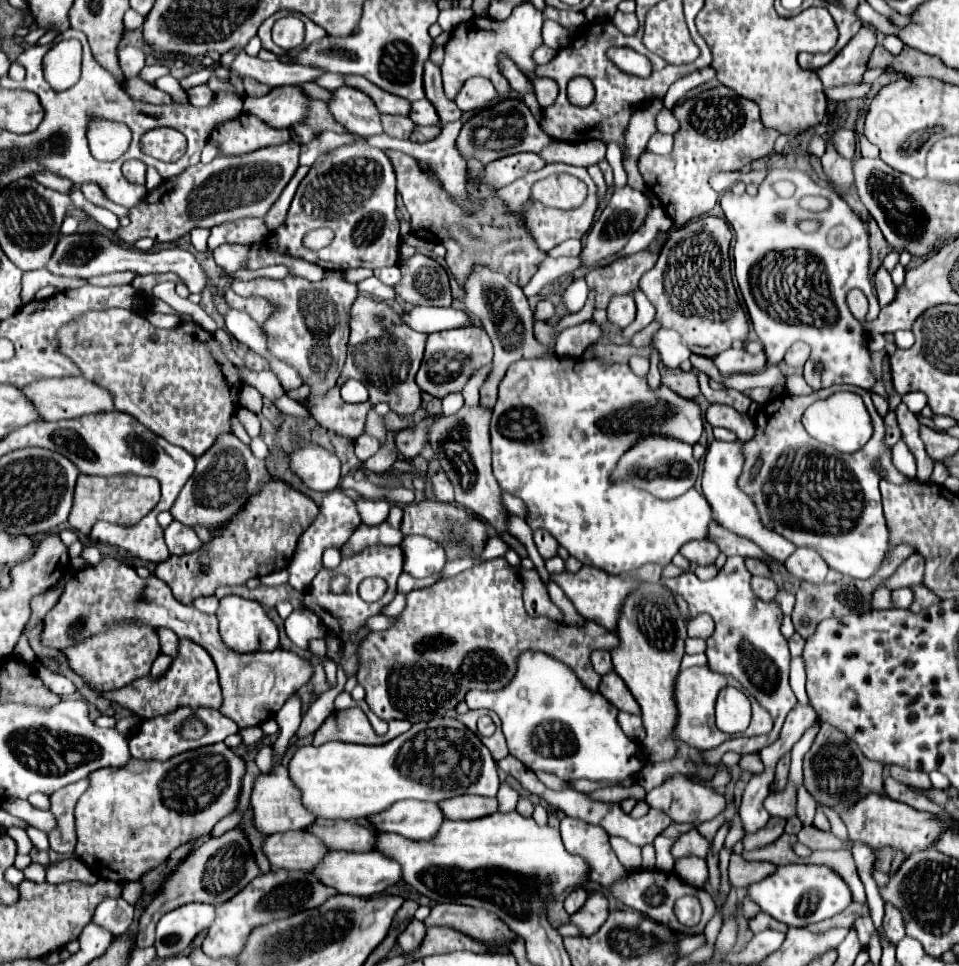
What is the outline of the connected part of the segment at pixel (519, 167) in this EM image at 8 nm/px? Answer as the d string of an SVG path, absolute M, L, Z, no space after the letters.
M514 154L514 156L498 158L488 166L484 166L482 182L492 188L502 188L522 178L530 170L540 170L542 166L546 166L546 162L538 154Z

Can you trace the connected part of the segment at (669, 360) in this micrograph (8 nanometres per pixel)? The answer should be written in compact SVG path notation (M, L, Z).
M660 330L652 344L658 348L660 360L668 368L678 368L678 364L689 359L692 354L688 347L680 343L678 334L674 334L674 330Z

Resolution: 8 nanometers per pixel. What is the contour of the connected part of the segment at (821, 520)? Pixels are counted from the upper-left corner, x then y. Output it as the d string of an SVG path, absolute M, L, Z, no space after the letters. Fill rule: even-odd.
M836 386L824 392L832 394L834 390L850 390L862 396L874 428L872 438L852 454L838 452L836 448L814 440L800 422L802 412L816 400L816 394L778 396L774 400L776 412L768 416L760 430L756 430L752 440L742 444L744 468L738 478L738 488L754 500L760 520L766 528L778 532L796 546L816 550L824 562L840 574L852 578L870 578L890 550L878 482L882 478L888 482L906 482L908 478L894 468L890 460L890 448L882 444L884 426L870 400L870 392L854 386ZM756 456L762 456L764 464L758 478L750 482L750 468L754 466Z

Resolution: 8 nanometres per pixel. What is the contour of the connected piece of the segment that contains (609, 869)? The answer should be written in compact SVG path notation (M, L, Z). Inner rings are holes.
M566 816L560 822L560 834L564 848L590 864L590 880L598 882L606 890L604 894L610 894L608 890L626 874L626 868L610 848L606 830Z

